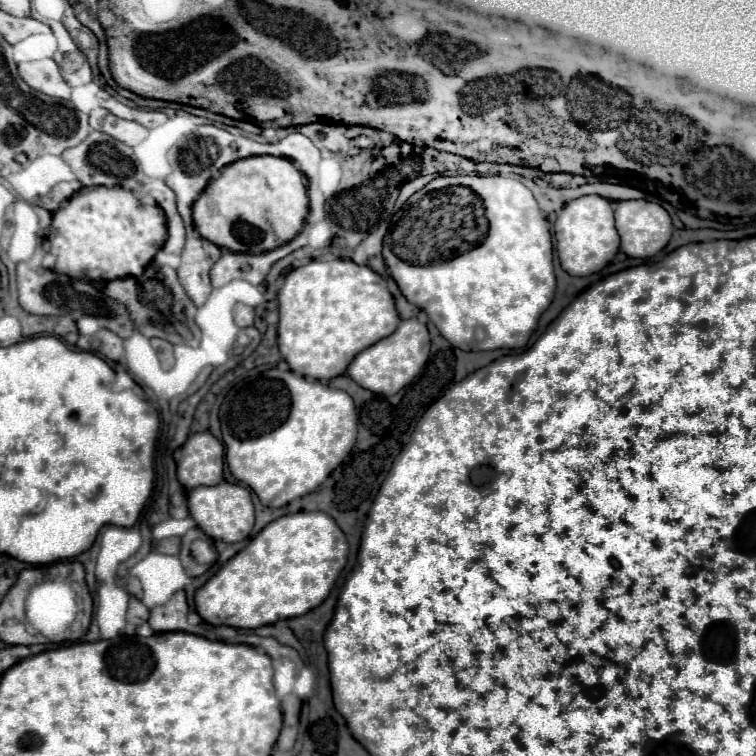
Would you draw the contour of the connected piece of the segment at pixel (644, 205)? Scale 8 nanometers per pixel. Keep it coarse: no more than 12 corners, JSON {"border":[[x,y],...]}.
{"border":[[618,201],[616,231],[628,257],[648,259],[672,235],[652,201]]}

